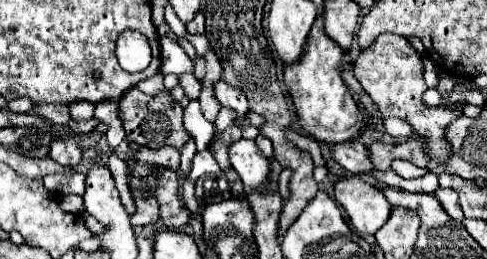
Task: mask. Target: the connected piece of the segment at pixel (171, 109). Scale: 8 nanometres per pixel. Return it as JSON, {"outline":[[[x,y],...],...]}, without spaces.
{"outline":[[[133,87],[131,91],[127,91],[127,95],[123,95],[121,103],[121,117],[123,117],[123,127],[127,133],[129,141],[135,141],[137,145],[143,147],[163,147],[163,145],[173,145],[175,149],[181,149],[183,143],[187,141],[189,133],[183,127],[183,107],[179,103],[175,103],[175,99],[171,97],[169,91],[161,91],[157,95],[145,95],[141,93],[137,87]]]}

